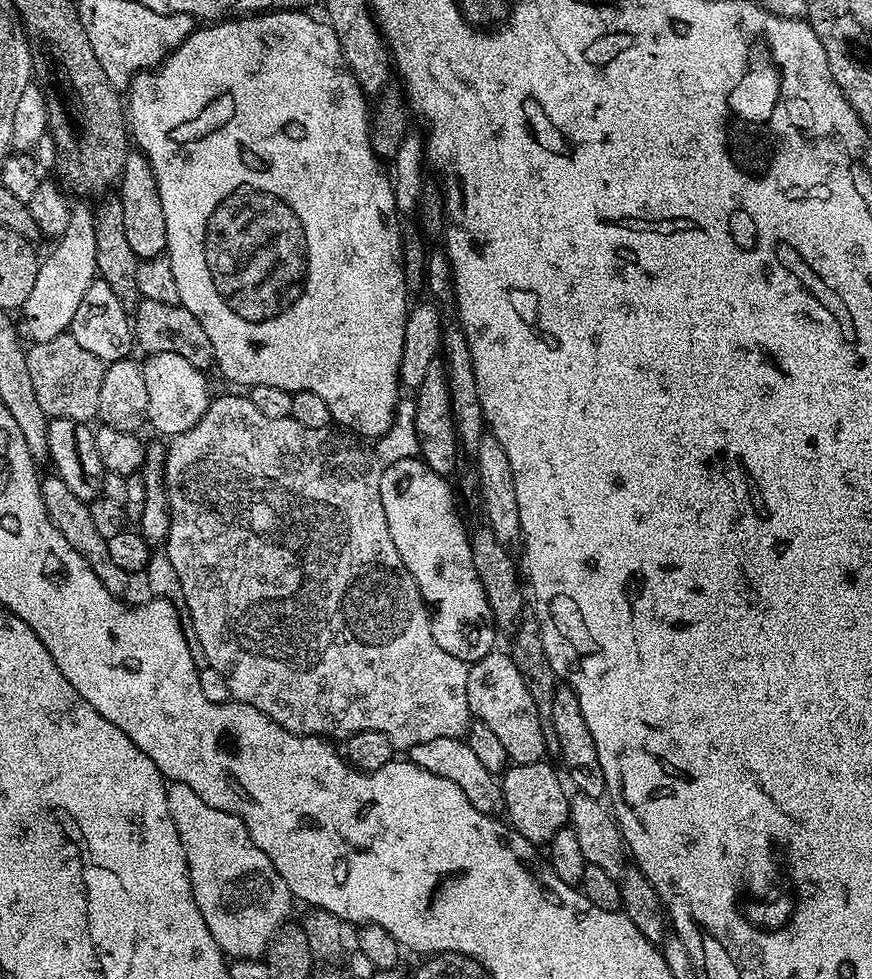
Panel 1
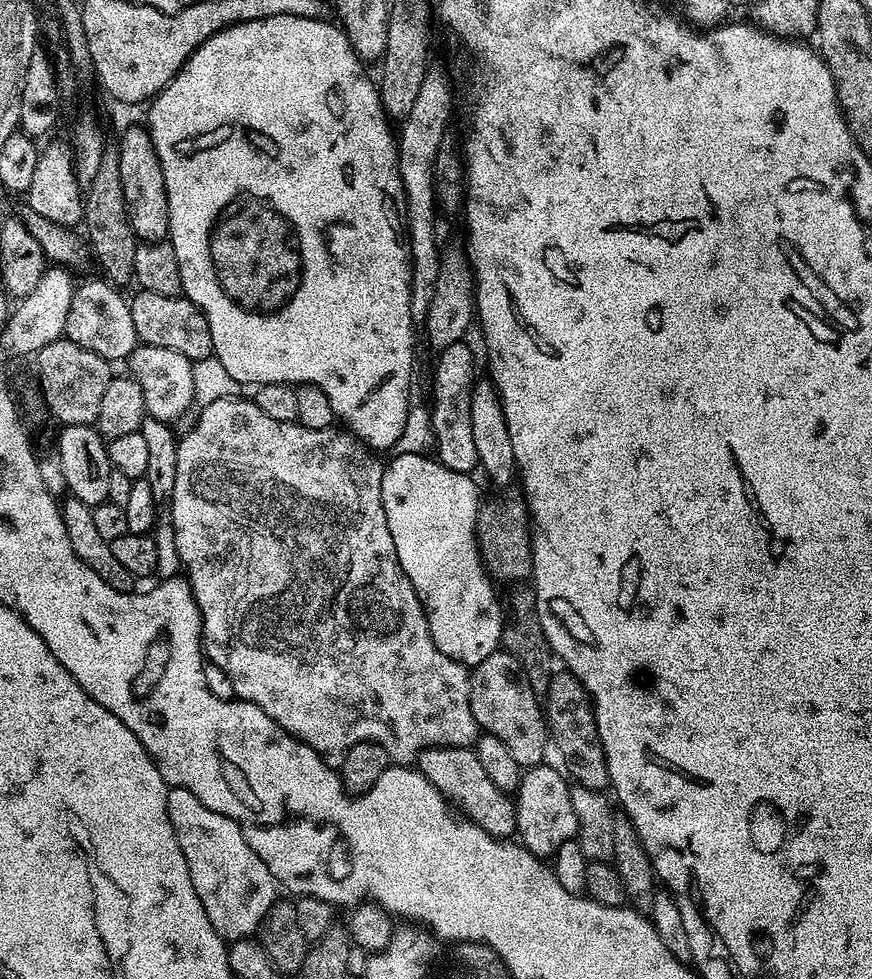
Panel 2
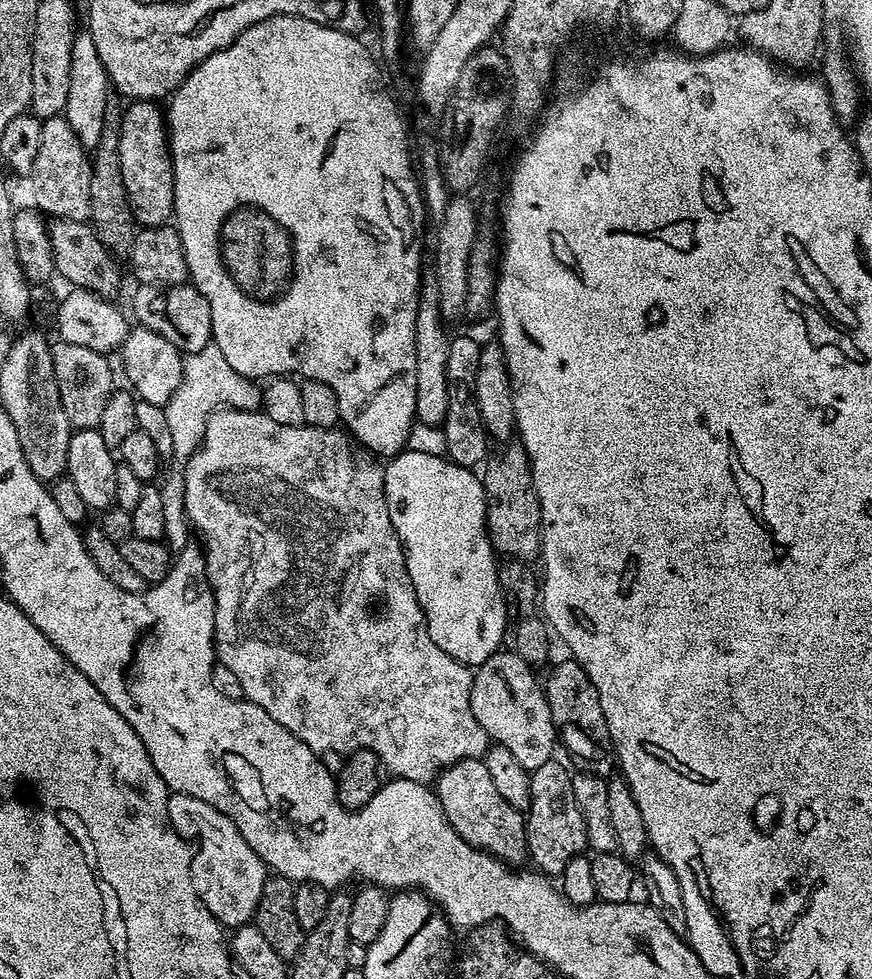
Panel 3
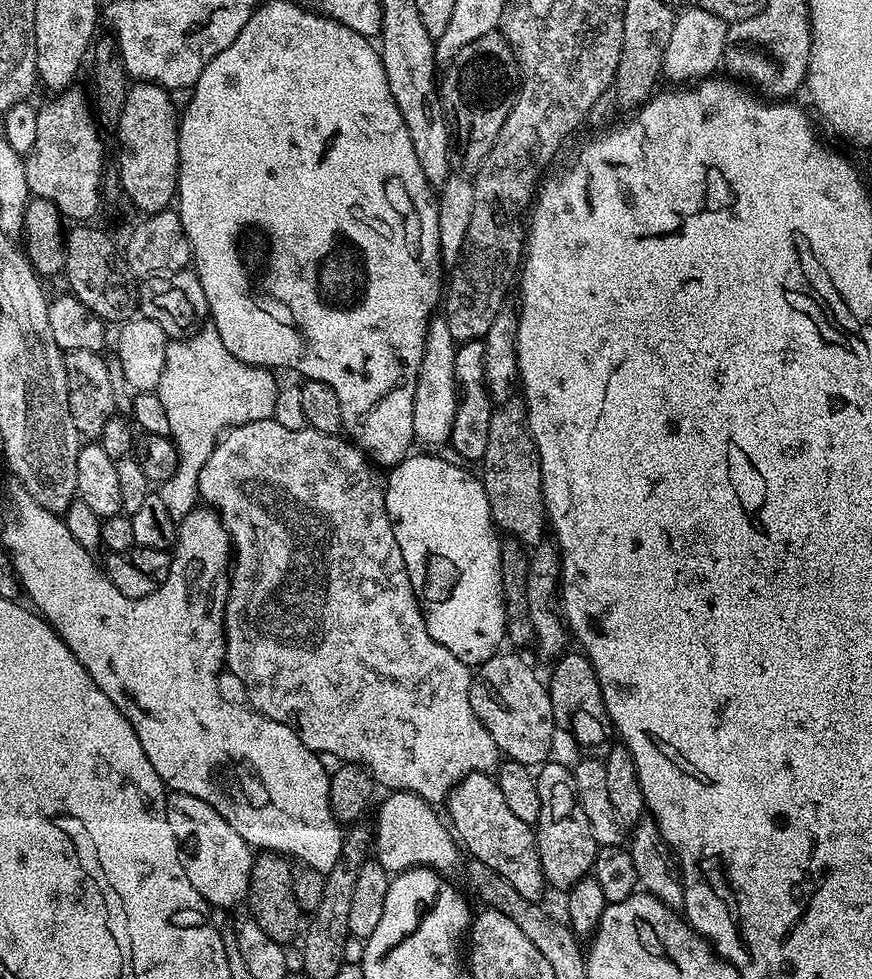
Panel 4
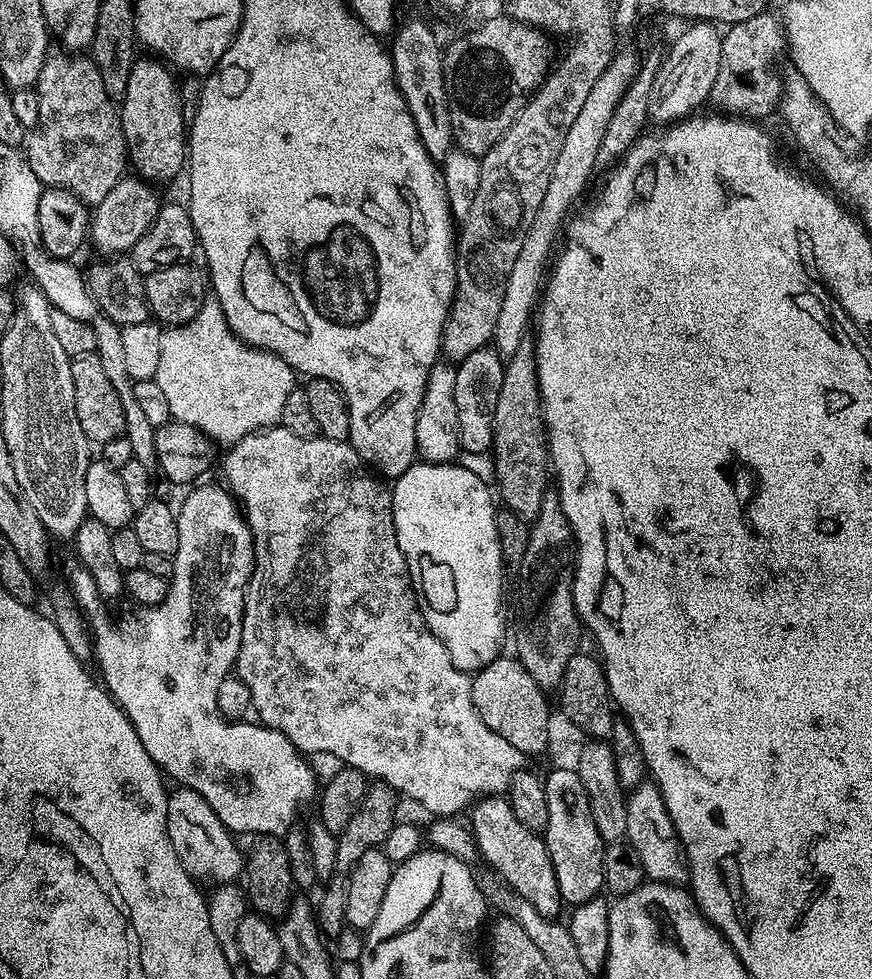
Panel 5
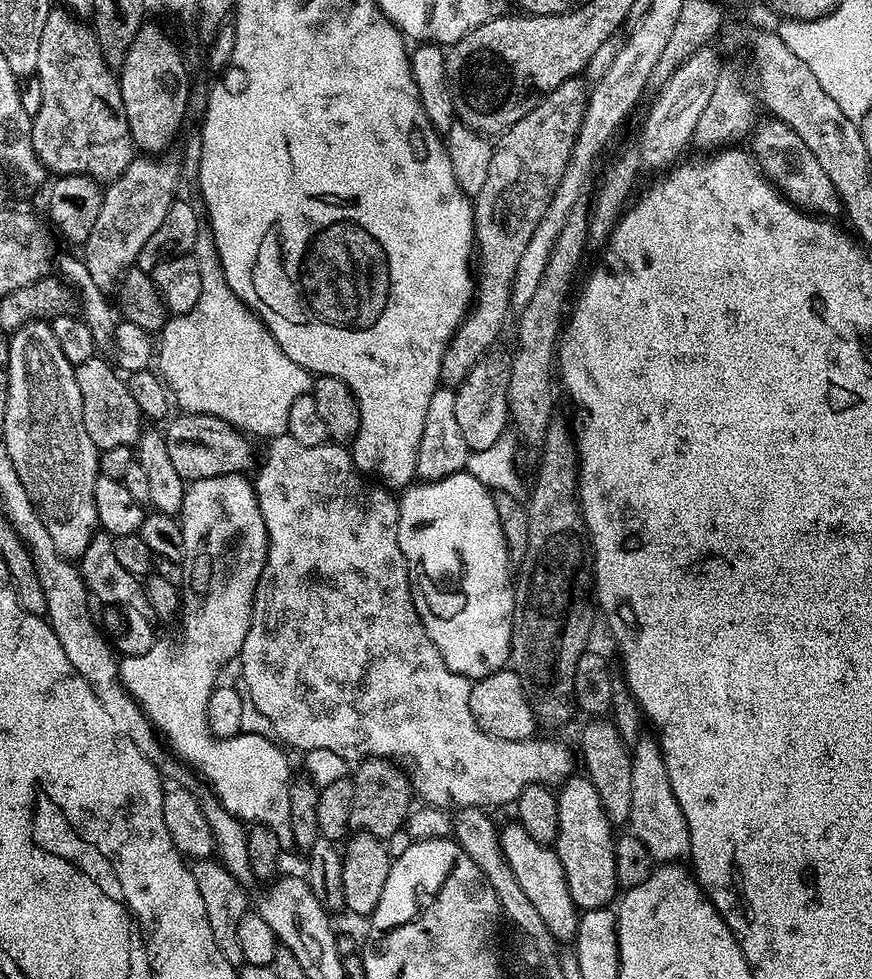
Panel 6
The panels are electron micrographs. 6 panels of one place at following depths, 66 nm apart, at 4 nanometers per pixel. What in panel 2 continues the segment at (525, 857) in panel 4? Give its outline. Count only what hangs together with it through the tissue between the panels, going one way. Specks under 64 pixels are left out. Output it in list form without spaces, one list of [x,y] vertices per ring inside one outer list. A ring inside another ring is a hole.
[[[425,748],[418,757],[418,770],[467,819],[482,826],[482,830],[497,838],[508,838],[515,833],[516,805],[513,797],[490,782],[482,762],[478,762],[478,754],[472,748]]]

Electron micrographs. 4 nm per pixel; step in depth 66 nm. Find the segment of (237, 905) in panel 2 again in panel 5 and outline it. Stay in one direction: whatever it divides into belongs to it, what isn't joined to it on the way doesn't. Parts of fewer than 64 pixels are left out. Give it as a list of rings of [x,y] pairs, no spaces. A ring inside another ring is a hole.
[[[180,786],[168,798],[168,833],[174,854],[184,869],[197,881],[216,880],[217,885],[231,884],[241,879],[246,859],[242,848],[236,845],[237,837],[214,814],[214,810],[194,790]]]

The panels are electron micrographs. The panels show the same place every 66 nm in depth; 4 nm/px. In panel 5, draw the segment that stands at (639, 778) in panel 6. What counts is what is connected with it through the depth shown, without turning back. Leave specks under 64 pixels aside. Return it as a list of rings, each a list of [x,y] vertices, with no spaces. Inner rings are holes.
[[[641,782],[626,799],[626,843],[638,850],[645,877],[658,884],[683,885],[689,879],[688,855],[684,853],[684,844],[676,833],[658,786],[654,782]]]

